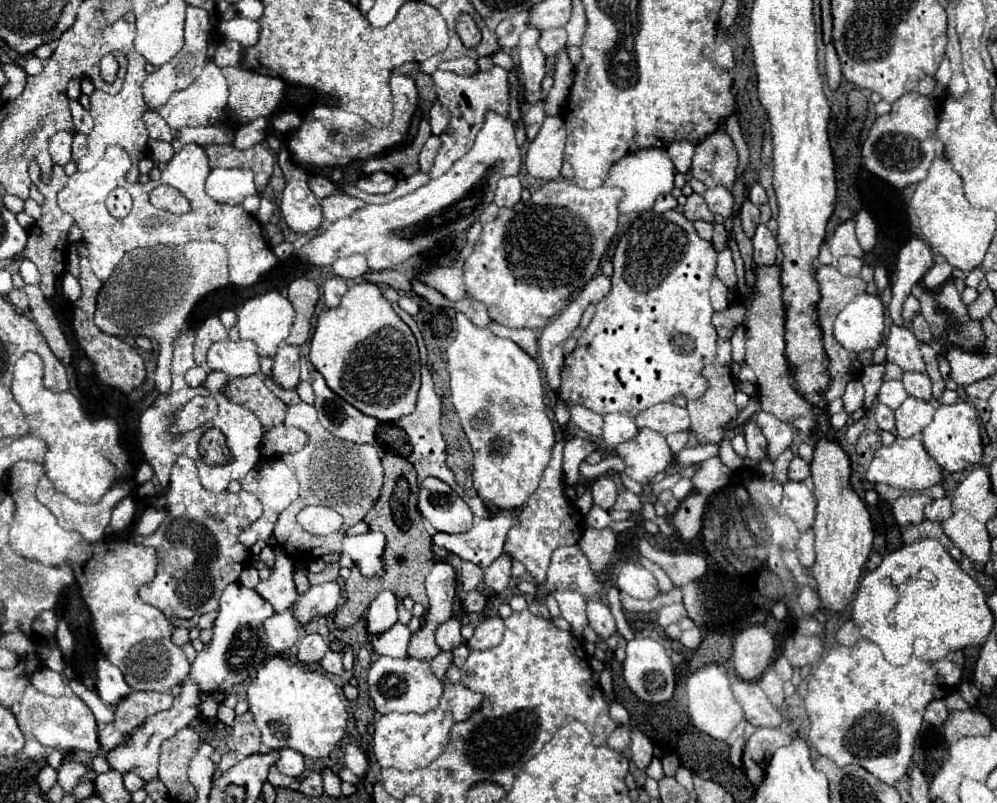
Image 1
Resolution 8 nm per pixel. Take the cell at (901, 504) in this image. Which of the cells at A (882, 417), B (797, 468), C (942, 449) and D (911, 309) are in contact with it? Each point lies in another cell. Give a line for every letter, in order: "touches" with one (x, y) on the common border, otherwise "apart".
A: apart
B: apart
C: apart
D: apart

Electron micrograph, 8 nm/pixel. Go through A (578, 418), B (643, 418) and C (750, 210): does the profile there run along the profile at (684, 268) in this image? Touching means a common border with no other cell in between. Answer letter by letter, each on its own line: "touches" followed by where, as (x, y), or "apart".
A: touches (587, 407)
B: touches (651, 406)
C: apart

